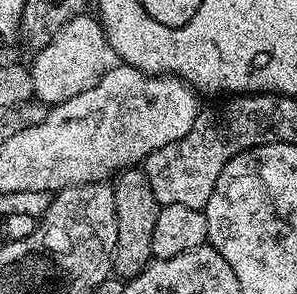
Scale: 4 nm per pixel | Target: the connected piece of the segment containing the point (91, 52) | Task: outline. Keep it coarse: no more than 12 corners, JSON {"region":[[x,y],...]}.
{"region":[[95,16],[70,19],[30,64],[35,100],[77,97],[117,60]]}

